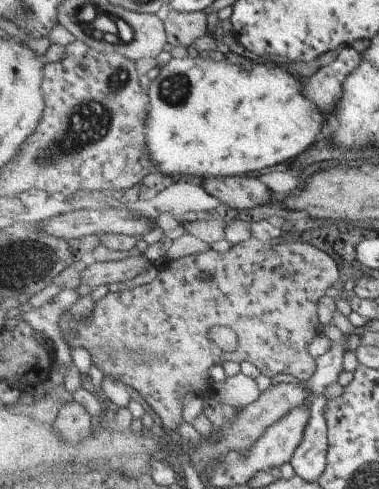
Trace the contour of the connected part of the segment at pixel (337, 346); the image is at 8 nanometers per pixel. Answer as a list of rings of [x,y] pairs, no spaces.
[[[333,341],[331,350],[319,357],[319,367],[309,385],[314,394],[323,394],[332,383],[338,381],[338,375],[344,371],[344,355],[347,345]]]

